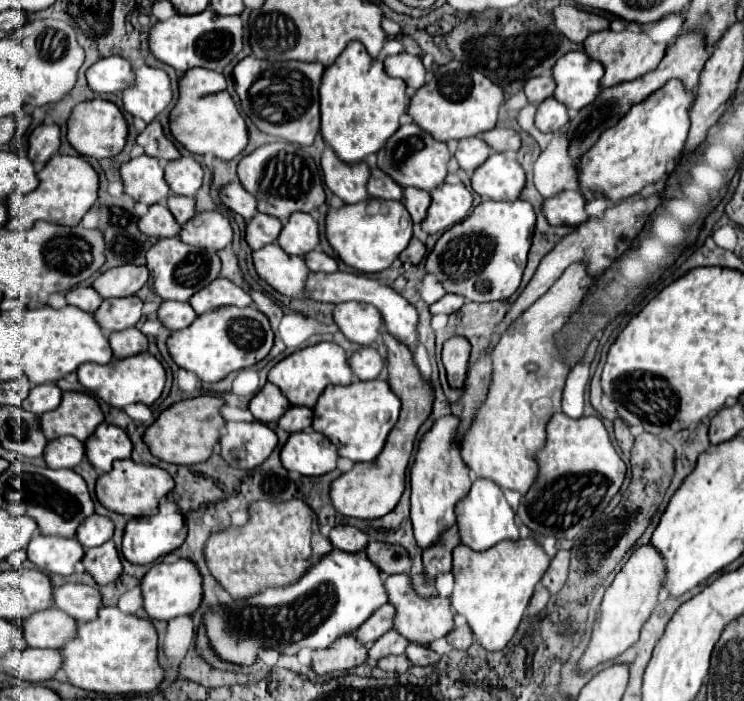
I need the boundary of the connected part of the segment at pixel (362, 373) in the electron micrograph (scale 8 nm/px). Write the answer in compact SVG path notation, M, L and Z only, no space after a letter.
M365 346L361 350L355 350L349 356L349 366L359 380L373 380L385 366L385 360L379 356L379 352L375 348Z

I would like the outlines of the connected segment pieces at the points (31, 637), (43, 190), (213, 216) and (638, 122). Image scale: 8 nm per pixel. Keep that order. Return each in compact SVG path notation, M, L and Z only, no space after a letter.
M59 608L35 612L23 622L25 640L33 648L63 648L77 636L77 620Z
M55 154L45 168L37 174L39 186L23 196L20 192L13 192L6 200L8 220L5 228L9 230L27 230L37 220L47 220L61 226L77 226L87 210L97 200L99 190L99 176L89 162L81 156L61 156Z
M197 212L187 224L181 226L179 240L207 250L221 250L231 244L233 230L229 220L219 212Z
M679 80L667 82L659 92L651 94L639 106L631 108L625 118L613 128L607 128L599 140L579 160L579 190L587 202L597 194L603 194L611 204L639 194L645 186L663 182L667 166L679 158L689 132L687 110L693 94L679 84Z

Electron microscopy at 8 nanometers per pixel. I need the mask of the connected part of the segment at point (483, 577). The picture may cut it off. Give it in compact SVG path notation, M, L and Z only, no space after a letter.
M535 538L503 540L483 552L475 552L465 544L459 544L455 548L455 588L451 594L451 604L457 614L463 614L467 618L475 638L483 644L483 648L493 652L507 646L519 622L523 620L533 590L549 568L549 562L551 556L545 554L545 550Z

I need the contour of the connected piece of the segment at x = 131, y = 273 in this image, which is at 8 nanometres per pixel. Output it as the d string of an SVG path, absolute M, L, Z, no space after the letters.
M123 264L117 268L105 270L95 282L93 288L101 298L121 298L137 294L149 280L149 270L145 266Z

